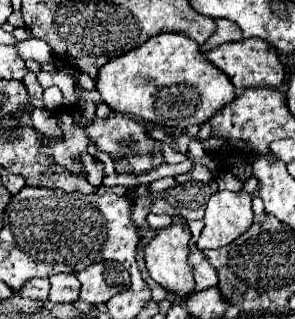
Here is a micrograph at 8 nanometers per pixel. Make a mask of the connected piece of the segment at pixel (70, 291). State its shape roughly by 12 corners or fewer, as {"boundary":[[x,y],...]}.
{"boundary":[[74,274],[50,276],[50,300],[74,302],[80,284]]}

